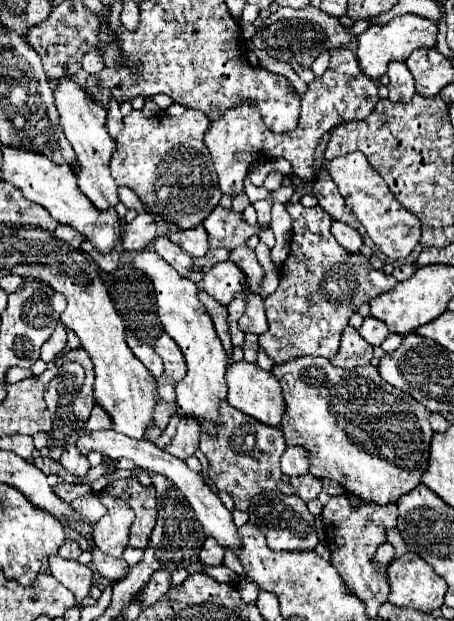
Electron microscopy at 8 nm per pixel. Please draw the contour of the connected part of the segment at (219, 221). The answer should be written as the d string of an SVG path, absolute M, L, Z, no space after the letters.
M215 206L211 216L203 222L207 234L209 234L209 246L211 248L227 248L233 250L247 242L251 236L257 234L260 241L270 249L275 245L276 240L270 228L259 230L257 225L250 225L243 220L243 216L231 208Z

